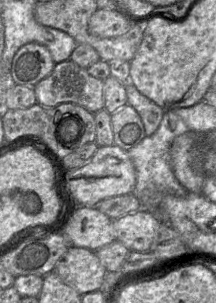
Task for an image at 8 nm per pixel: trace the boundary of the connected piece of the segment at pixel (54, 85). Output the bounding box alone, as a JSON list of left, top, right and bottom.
[34,59,105,114]

